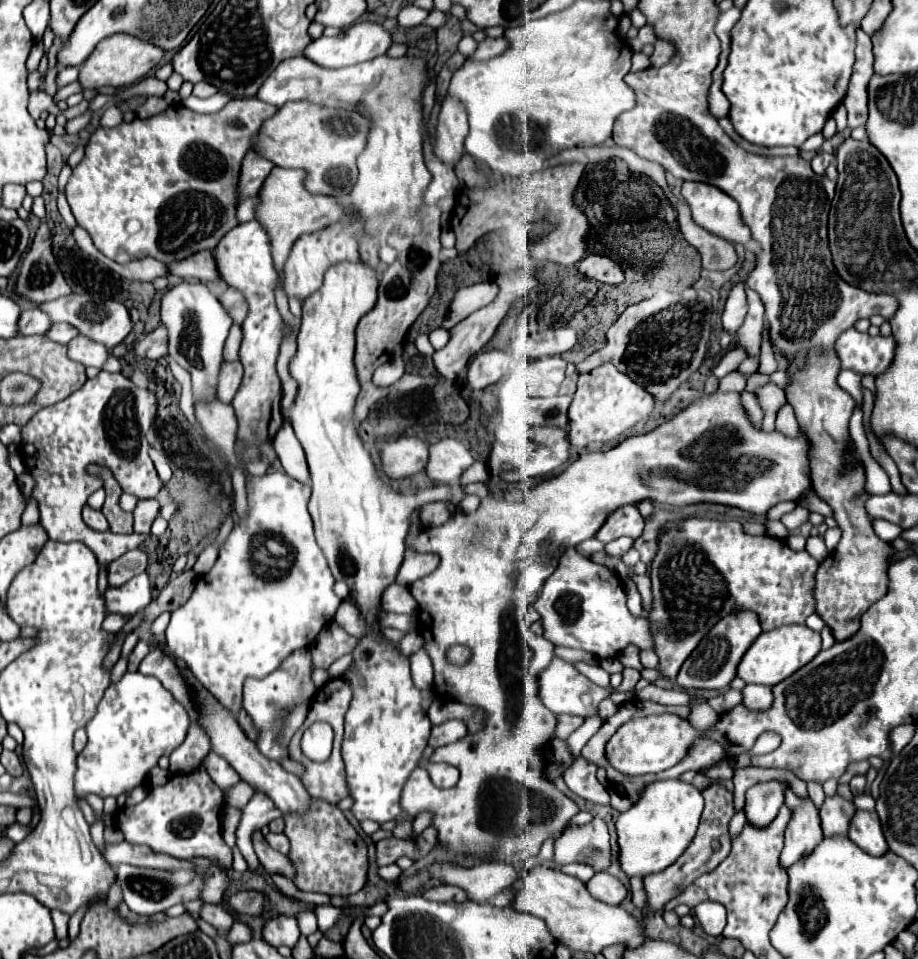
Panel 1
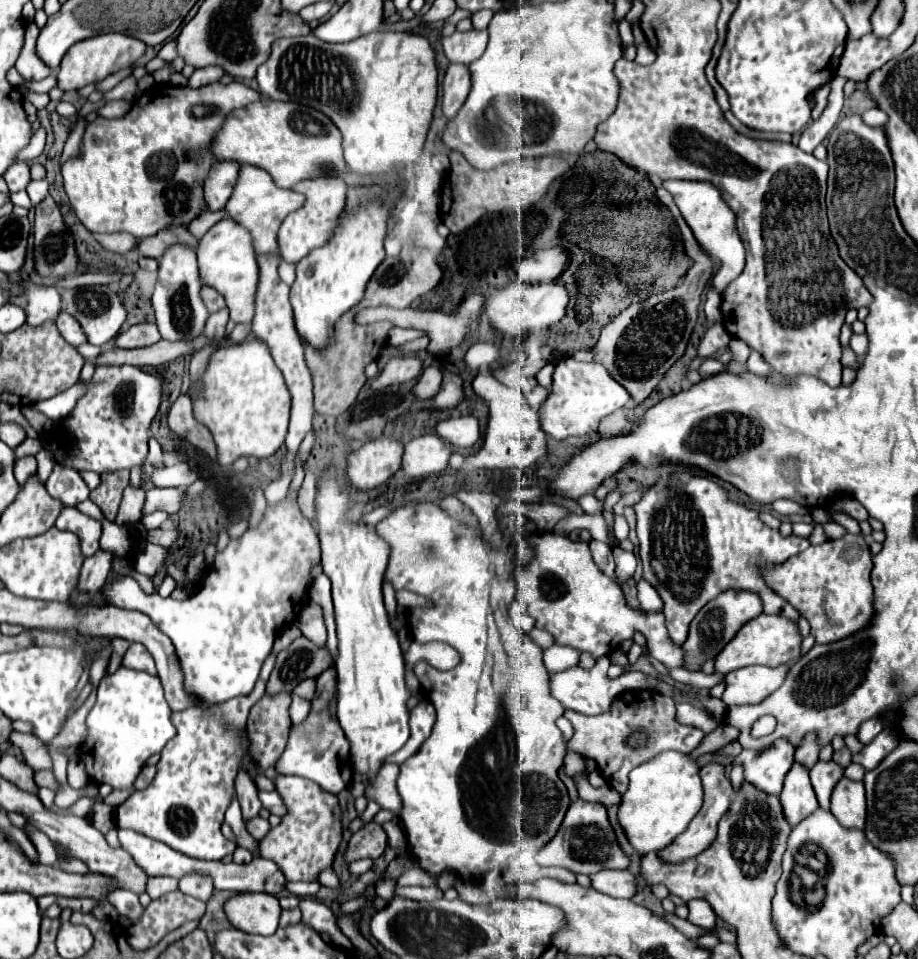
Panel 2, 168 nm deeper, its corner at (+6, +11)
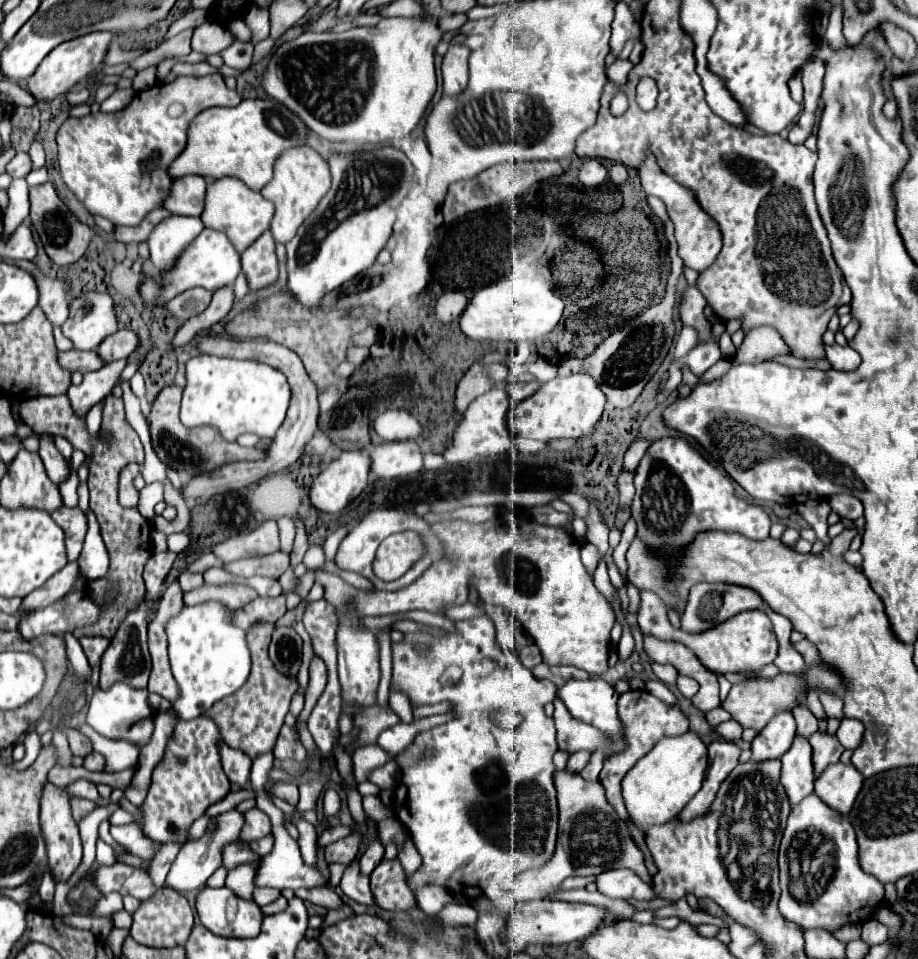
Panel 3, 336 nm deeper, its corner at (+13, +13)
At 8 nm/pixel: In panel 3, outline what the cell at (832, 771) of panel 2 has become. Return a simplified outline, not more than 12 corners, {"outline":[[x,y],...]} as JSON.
{"outline":[[813,733],[813,771],[819,777],[839,761],[843,745],[827,733]]}

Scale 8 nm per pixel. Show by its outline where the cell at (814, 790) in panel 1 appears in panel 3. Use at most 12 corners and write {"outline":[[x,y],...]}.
{"outline":[[805,705],[795,709],[797,735],[817,731],[817,719]]}

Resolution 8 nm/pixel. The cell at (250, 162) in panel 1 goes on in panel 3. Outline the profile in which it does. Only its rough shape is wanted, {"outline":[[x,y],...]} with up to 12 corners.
{"outline":[[177,177],[163,207],[175,215],[201,215],[207,181]]}

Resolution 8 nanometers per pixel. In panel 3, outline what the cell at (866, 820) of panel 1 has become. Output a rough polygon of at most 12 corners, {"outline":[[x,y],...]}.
{"outline":[[835,763],[817,777],[815,793],[847,815],[863,777]]}

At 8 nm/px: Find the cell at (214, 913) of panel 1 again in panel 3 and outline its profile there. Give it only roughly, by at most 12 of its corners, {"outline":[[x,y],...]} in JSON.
{"outline":[[227,811],[201,839],[183,845],[165,885],[179,893],[205,887],[221,847],[239,839],[245,817]]}

